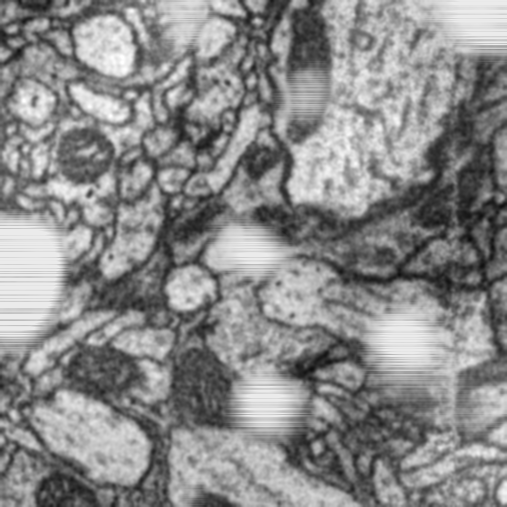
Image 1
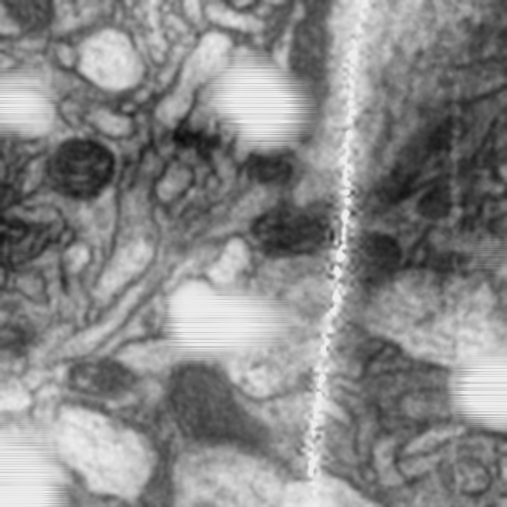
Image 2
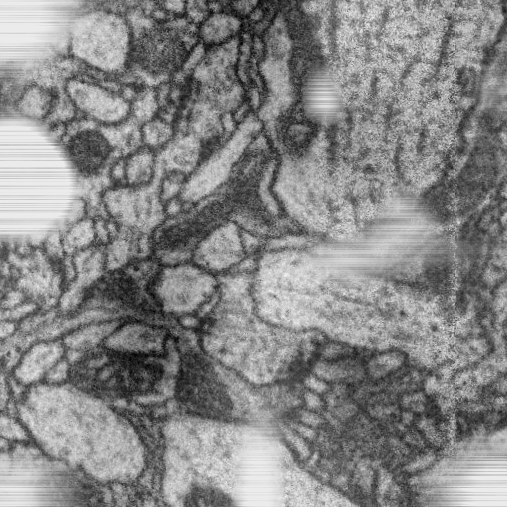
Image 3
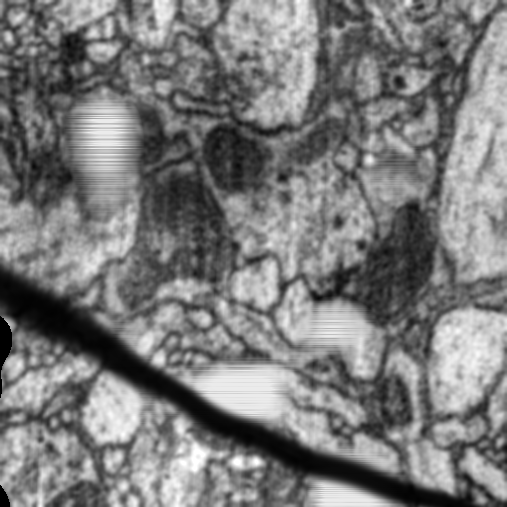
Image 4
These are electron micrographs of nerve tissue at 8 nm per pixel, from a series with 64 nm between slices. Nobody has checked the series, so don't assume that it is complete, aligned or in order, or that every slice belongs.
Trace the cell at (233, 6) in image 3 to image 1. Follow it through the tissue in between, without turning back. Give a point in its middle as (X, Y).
(257, 3)

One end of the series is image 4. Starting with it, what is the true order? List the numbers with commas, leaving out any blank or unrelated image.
4, 2, 1, 3

